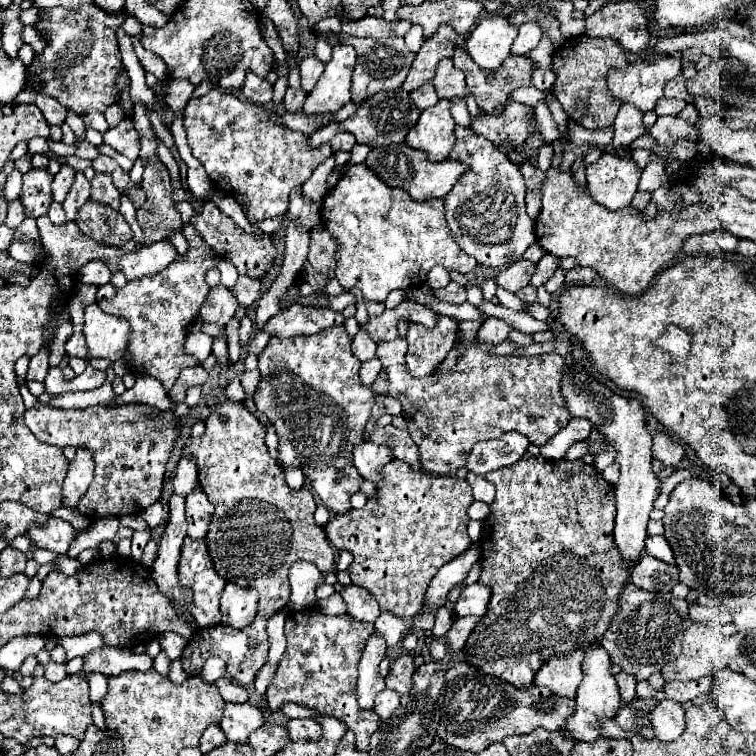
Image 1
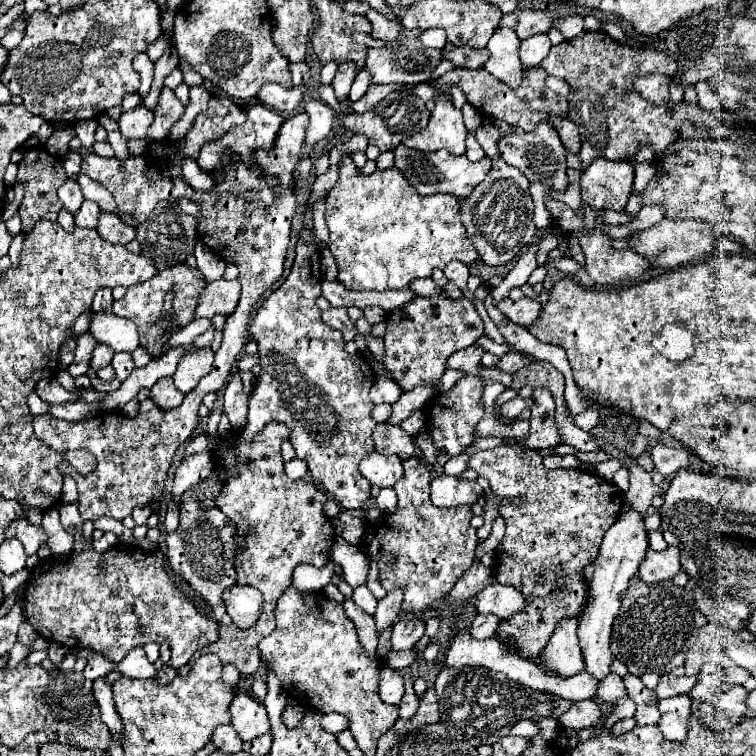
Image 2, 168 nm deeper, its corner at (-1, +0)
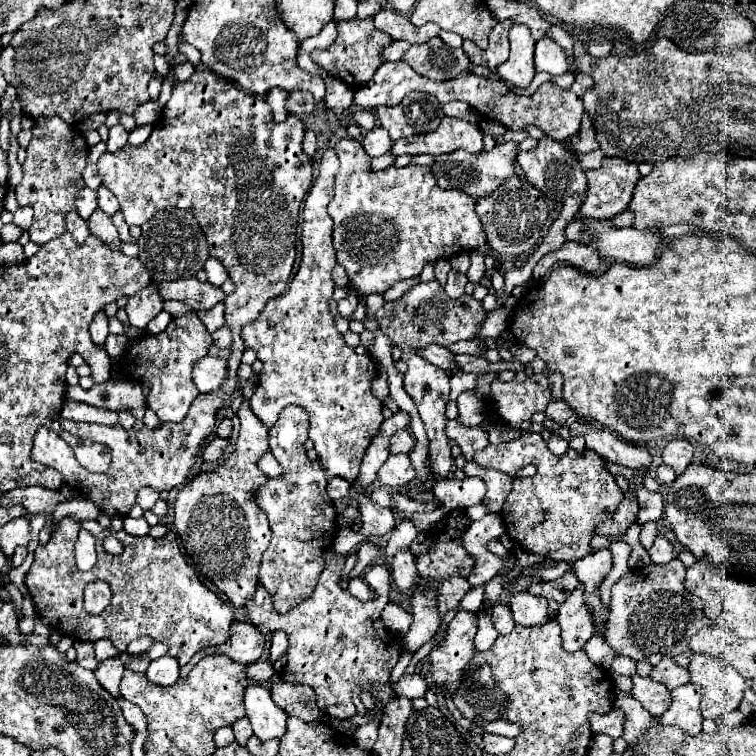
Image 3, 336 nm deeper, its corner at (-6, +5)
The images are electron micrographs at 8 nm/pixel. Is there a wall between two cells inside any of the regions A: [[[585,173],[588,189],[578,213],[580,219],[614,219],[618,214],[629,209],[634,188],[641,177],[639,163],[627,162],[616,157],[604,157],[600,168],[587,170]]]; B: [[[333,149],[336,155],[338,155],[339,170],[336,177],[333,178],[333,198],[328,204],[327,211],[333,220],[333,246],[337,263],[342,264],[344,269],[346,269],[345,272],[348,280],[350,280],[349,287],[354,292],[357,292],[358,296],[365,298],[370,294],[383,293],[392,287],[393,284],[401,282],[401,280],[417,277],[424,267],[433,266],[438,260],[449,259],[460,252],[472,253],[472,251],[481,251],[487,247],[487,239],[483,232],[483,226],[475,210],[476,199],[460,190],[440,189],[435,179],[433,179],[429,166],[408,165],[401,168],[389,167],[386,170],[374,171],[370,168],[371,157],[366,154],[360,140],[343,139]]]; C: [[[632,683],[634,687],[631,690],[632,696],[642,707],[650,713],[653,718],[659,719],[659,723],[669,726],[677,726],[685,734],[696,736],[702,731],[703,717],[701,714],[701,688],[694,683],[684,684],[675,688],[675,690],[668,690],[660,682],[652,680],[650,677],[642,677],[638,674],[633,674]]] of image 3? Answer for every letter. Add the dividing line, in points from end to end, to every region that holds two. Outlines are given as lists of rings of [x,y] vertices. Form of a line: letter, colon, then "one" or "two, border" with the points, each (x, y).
A: one
B: one
C: two, border (671, 691), (670, 703), (659, 718)

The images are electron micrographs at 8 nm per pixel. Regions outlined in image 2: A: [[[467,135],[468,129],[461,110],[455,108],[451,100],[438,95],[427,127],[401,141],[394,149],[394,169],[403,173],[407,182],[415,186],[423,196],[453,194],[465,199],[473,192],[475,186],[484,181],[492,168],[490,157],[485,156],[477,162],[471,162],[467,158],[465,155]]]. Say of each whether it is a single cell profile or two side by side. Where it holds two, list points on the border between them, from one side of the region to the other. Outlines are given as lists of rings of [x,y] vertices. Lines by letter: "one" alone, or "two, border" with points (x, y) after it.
A: two, border (401, 144), (408, 148), (425, 152), (446, 148), (453, 154), (464, 154)

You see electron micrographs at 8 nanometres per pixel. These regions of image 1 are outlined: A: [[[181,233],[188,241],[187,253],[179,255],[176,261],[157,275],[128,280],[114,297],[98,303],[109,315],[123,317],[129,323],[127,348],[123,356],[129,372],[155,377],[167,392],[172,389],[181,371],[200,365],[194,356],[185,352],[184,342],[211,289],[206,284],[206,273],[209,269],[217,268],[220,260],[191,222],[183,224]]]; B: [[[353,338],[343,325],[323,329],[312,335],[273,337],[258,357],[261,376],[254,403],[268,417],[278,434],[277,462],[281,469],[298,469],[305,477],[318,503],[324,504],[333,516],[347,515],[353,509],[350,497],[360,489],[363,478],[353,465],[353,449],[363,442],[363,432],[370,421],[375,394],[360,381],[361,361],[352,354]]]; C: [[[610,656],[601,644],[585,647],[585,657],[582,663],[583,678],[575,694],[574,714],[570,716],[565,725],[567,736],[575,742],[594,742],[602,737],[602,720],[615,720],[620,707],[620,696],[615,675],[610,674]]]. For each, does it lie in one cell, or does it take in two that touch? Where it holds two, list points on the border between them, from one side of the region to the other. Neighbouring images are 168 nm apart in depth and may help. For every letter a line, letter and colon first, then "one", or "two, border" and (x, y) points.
A: one
B: one
C: one

